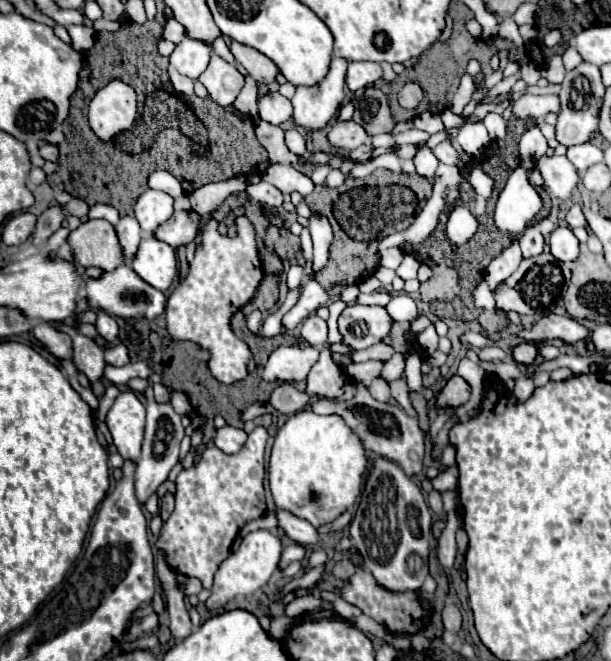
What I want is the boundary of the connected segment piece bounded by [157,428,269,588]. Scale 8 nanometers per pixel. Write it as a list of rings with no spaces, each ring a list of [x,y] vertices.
[[[255,428],[245,446],[239,450],[239,454],[225,454],[219,448],[211,446],[207,448],[199,462],[189,468],[189,470],[181,470],[181,474],[177,476],[177,494],[175,494],[175,510],[169,516],[169,520],[163,524],[159,538],[157,538],[157,546],[165,552],[167,556],[167,564],[175,570],[181,572],[185,576],[195,576],[203,582],[203,588],[211,588],[213,584],[213,576],[219,568],[219,564],[229,556],[231,544],[237,536],[237,532],[241,530],[241,526],[245,526],[247,522],[259,518],[265,514],[265,494],[263,494],[263,478],[266,478],[265,462],[263,462],[263,450],[265,450],[269,434],[265,428]]]

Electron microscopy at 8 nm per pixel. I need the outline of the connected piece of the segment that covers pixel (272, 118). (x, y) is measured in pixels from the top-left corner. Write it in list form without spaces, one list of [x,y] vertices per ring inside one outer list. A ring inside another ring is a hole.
[[[279,92],[265,94],[265,96],[261,96],[261,100],[259,100],[259,116],[261,116],[261,120],[265,120],[265,122],[269,122],[269,124],[279,126],[279,124],[291,120],[291,116],[293,116],[293,106],[291,106],[291,102],[289,102],[285,96],[281,96]]]

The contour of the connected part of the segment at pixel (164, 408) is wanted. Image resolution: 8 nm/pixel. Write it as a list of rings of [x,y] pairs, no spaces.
[[[149,392],[143,452],[141,452],[141,460],[137,460],[137,472],[135,472],[135,496],[139,504],[145,504],[149,496],[157,492],[157,488],[167,480],[171,468],[179,462],[179,444],[183,436],[185,430],[181,424],[181,416],[175,414],[171,404],[157,404]]]

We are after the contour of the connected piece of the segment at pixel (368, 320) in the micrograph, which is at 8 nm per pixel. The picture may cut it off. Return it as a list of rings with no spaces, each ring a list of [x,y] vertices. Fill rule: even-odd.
[[[349,306],[339,316],[339,332],[343,334],[343,342],[349,344],[355,350],[363,350],[373,346],[375,342],[381,342],[387,332],[391,330],[391,316],[385,308],[379,306]],[[349,326],[361,326],[361,332],[349,330]],[[353,336],[353,340],[347,338]]]

